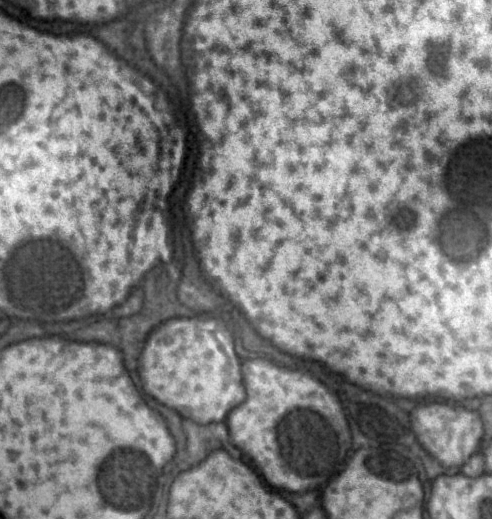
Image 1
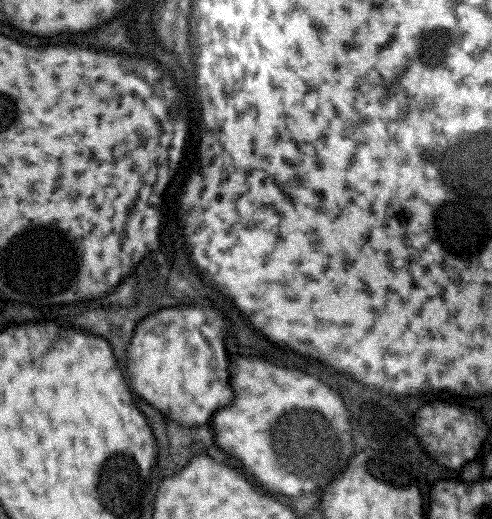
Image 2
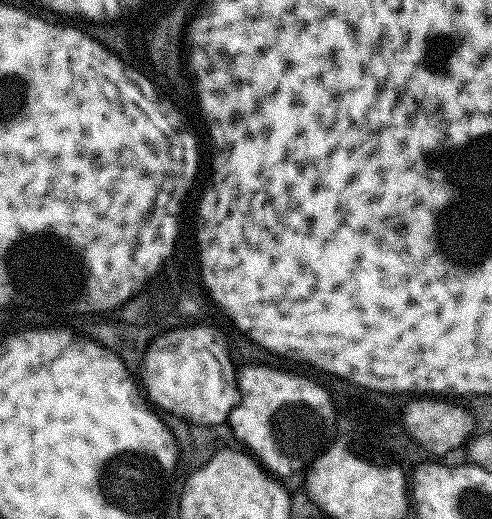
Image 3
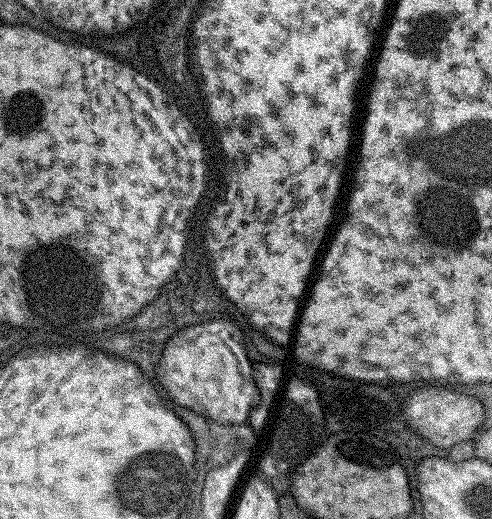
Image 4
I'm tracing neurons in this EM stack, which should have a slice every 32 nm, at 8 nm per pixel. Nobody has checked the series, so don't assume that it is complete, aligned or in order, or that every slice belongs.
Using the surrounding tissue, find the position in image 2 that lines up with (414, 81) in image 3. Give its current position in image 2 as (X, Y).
(407, 74)

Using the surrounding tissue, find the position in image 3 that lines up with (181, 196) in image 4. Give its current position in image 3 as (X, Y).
(174, 178)

